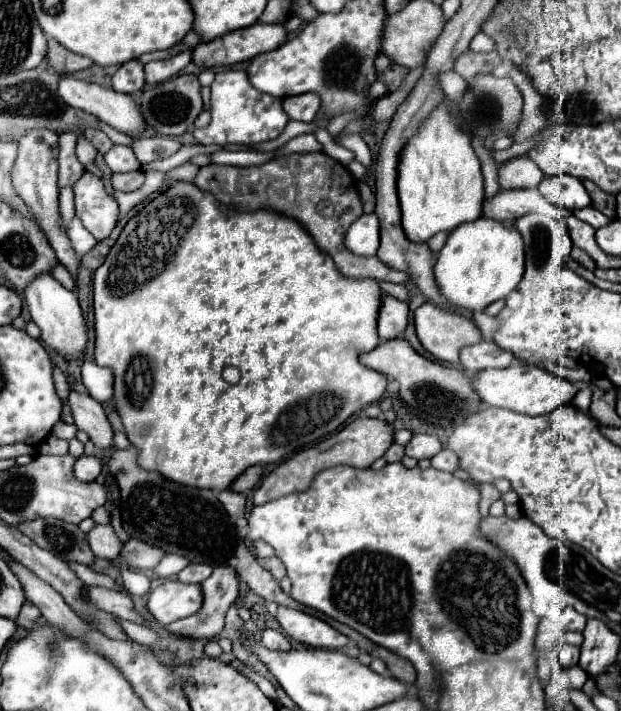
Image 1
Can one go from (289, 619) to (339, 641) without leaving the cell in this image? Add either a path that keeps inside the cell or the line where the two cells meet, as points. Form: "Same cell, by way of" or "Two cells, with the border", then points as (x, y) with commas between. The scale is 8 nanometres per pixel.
Same cell, by way of (307, 628), (325, 634)

